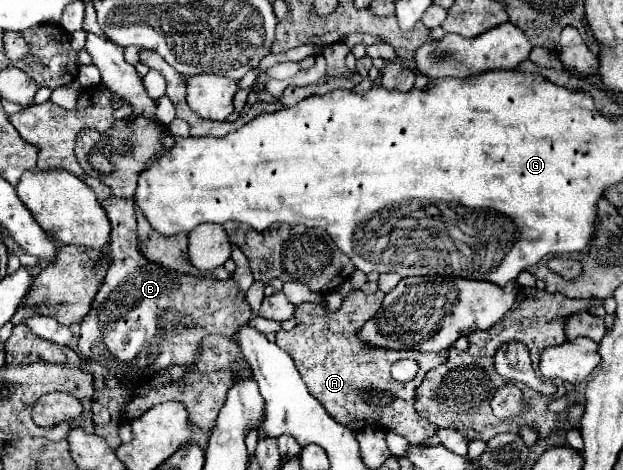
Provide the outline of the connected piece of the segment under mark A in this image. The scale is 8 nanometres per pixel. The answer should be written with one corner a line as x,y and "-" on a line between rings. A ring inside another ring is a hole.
352,290
350,296
344,298
342,308
332,314
322,312
320,304
304,302
296,306
296,326
288,332
280,330
276,334
276,344
292,356
310,394
320,400
324,410
334,420
352,430
376,426
404,436
410,444
420,444
424,438
432,436
438,426
432,426
428,424
428,420
418,416
418,412
414,410
414,390
430,368
446,360
446,352
430,352
428,360
424,358
426,354
410,350
384,352
382,348
364,348
364,344
356,340
356,332
380,310
382,298
384,292
364,294
362,290
-
398,358
414,358
420,366
420,374
416,374
416,378
410,382
392,380
390,366

